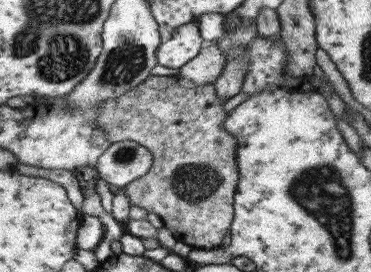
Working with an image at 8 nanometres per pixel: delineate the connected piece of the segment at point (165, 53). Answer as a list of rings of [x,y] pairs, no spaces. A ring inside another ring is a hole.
[[[197,21],[182,25],[169,41],[163,41],[158,49],[159,65],[179,69],[193,61],[206,45]]]

